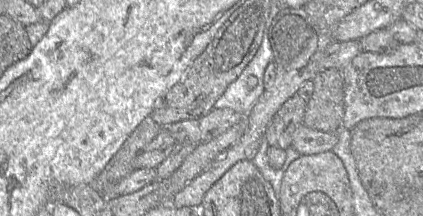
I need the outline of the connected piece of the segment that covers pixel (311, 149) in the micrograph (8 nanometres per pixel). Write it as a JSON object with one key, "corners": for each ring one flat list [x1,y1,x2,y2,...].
{"corners":[[301,123,293,133,291,146,300,155,315,155,331,151,337,142,337,133,316,131]]}

